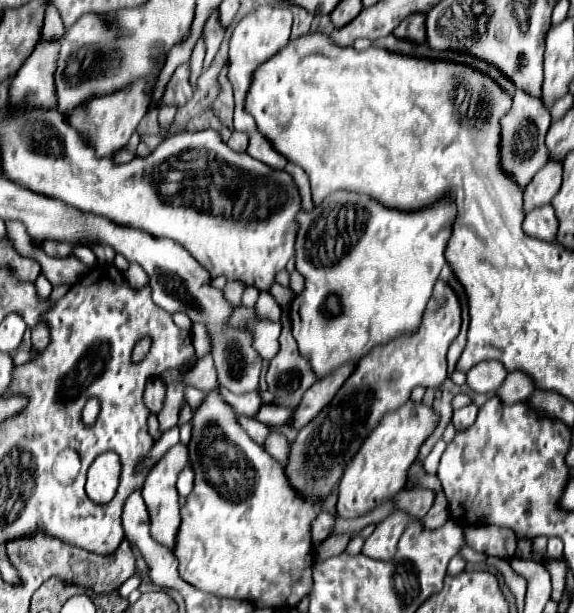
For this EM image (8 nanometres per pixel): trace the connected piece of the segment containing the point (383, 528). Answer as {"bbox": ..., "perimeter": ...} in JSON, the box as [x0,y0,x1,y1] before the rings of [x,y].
{"bbox":[361,512,409,560],"perimeter":[[[393,512],[393,514],[389,514],[383,522],[377,524],[375,532],[365,540],[361,552],[365,556],[377,558],[377,560],[389,560],[389,558],[393,558],[393,554],[397,550],[399,536],[403,534],[407,520],[409,520],[409,514],[405,514],[405,512]]]}

